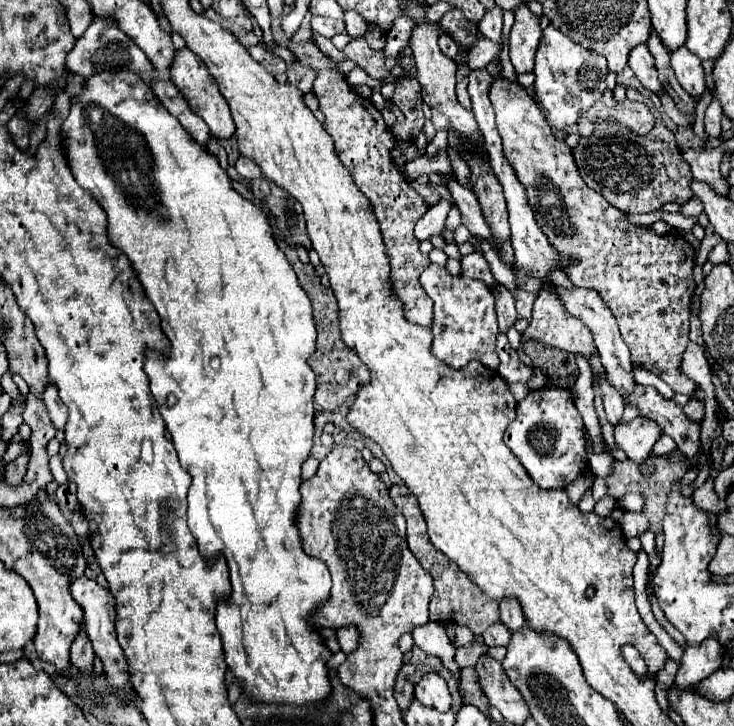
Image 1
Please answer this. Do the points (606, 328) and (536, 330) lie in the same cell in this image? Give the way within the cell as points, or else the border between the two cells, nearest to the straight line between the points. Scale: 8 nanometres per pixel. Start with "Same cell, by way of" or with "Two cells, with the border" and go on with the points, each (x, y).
Two cells, with the border (557, 287), (557, 293), (561, 296), (566, 310), (571, 315), (577, 316), (590, 329), (596, 350)

